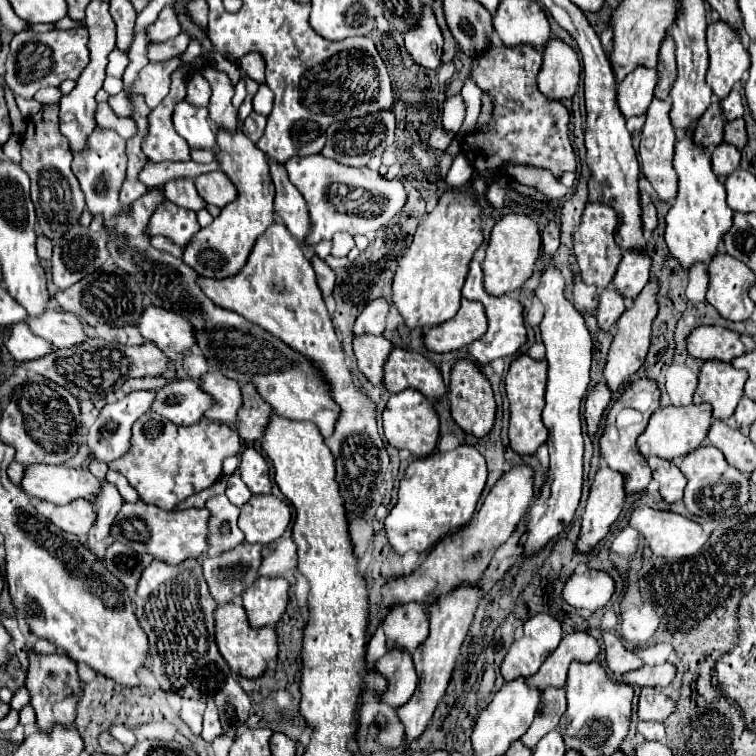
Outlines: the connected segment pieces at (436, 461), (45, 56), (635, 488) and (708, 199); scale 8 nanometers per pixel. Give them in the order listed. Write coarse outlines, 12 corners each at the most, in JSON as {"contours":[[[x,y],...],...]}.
{"contours":[[[474,446],[414,460],[386,518],[398,554],[472,518],[486,462]],[[88,30],[18,32],[6,84],[22,98],[76,80]],[[640,378],[606,416],[600,452],[624,488],[652,480],[636,438],[660,408],[658,384]],[[690,130],[676,142],[666,244],[708,264],[732,226],[726,188]]]}

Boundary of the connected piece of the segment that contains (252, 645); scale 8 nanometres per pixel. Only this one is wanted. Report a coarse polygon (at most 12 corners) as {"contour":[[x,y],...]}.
{"contour":[[240,602],[216,606],[216,646],[234,674],[276,660],[274,628],[250,628]]}

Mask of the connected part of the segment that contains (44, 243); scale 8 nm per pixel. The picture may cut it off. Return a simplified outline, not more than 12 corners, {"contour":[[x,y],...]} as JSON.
{"contour":[[38,232],[36,238],[39,258],[50,258],[53,252],[51,241]]}

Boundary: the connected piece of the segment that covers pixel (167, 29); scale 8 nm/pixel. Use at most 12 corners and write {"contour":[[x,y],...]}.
{"contour":[[164,6],[148,26],[148,38],[164,42],[180,34],[172,6]]}

